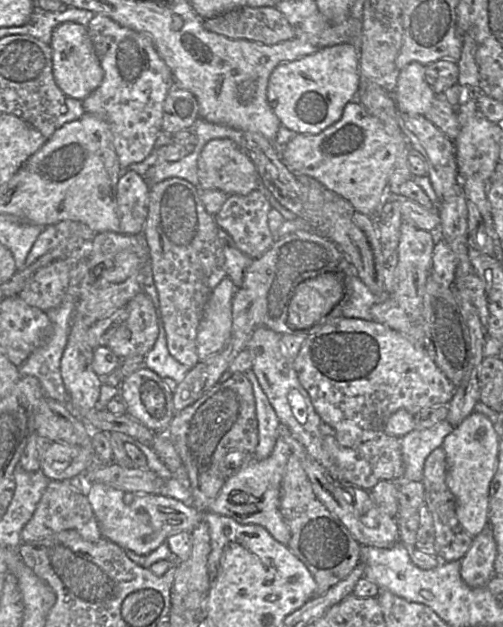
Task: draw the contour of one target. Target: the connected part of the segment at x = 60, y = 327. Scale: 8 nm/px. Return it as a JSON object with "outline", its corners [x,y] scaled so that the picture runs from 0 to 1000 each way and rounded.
{"outline":[[[133,466],[123,483],[115,490],[89,498],[101,512],[101,536],[85,552],[70,557],[60,568],[40,584],[36,584],[42,598],[66,600],[76,604],[91,633],[109,636],[129,646],[137,646],[139,632],[125,611],[119,581],[135,547],[151,485],[153,475],[139,466]]]}

